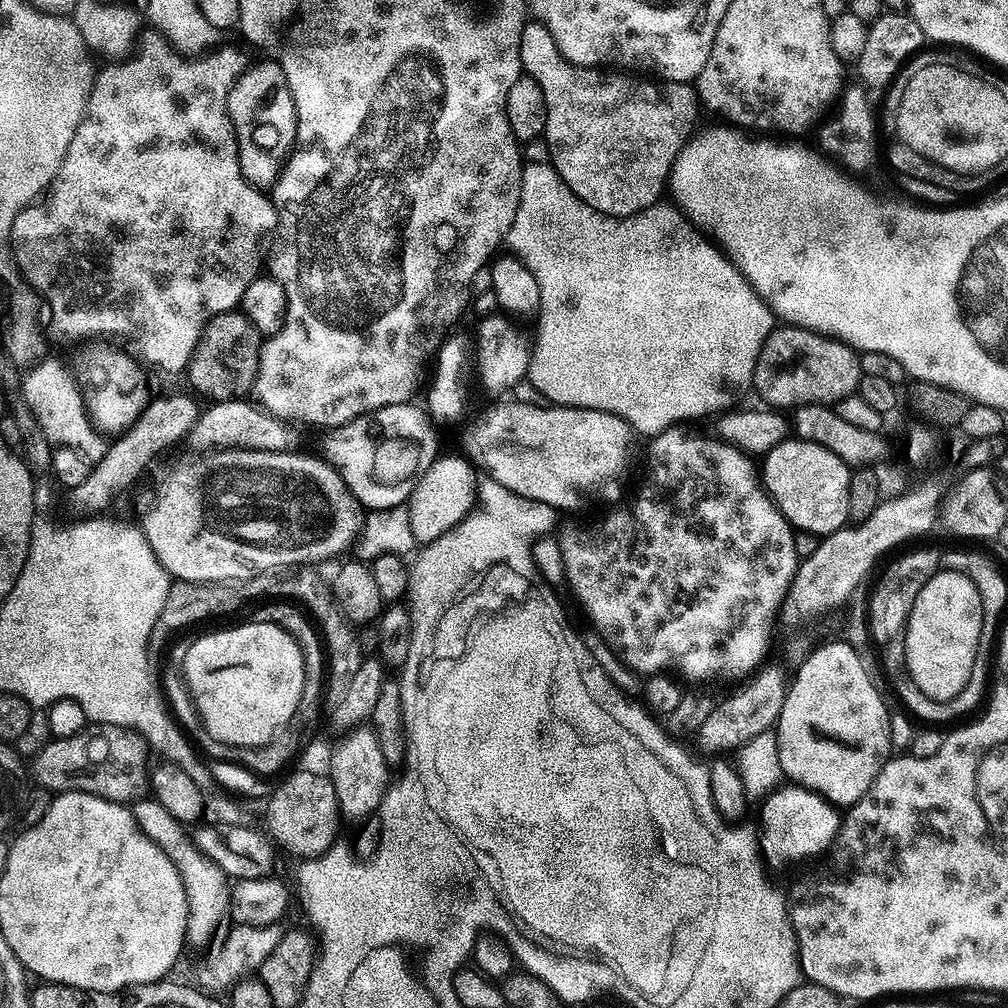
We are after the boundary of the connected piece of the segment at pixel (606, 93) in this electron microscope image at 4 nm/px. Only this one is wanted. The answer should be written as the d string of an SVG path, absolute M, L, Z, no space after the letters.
M531 23L520 28L520 66L523 75L534 78L534 82L538 82L538 86L546 98L546 126L542 139L549 146L549 161L552 167L556 169L556 173L562 178L562 182L566 182L566 186L570 186L570 190L574 190L574 194L578 198L582 198L582 202L586 202L586 206L598 210L604 216L633 216L657 203L663 197L660 195L663 194L664 190L666 192L666 185L672 175L672 167L676 164L678 154L689 143L690 137L688 138L688 135L691 134L692 127L696 124L698 93L695 87L691 83L679 80L667 82L653 82L648 78L635 80L632 77L635 75L632 74L617 74L615 71L601 70L600 68L583 68L570 62L560 53L550 30L544 24Z

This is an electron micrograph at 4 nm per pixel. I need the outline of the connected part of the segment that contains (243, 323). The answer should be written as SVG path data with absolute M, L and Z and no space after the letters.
M233 310L217 316L204 329L200 345L186 369L186 377L197 388L195 391L213 396L216 402L247 397L255 389L256 375L260 370L262 335L259 330L243 311Z

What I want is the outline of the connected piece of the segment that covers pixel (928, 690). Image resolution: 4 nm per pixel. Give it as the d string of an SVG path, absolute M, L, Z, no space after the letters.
M941 570L918 590L904 635L904 653L910 678L927 700L955 700L962 686L970 682L970 670L980 653L983 621L978 586L966 574Z

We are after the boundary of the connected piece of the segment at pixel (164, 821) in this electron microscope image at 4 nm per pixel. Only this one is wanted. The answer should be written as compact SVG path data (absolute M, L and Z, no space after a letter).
M155 798L139 799L133 803L132 809L135 814L136 821L140 825L141 830L156 844L162 846L162 850L175 864L175 868L179 870L183 879L183 888L186 890L188 902L188 922L187 922L187 939L196 944L204 941L221 922L222 918L227 917L229 908L231 907L231 885L229 877L225 875L223 870L210 859L203 851L201 851L191 840L181 824L172 817L173 813L165 808L159 800Z

